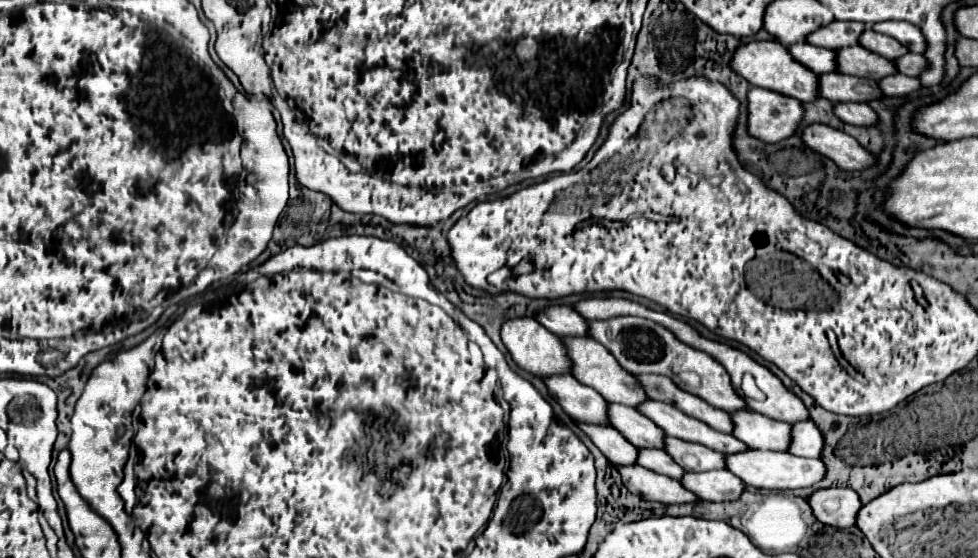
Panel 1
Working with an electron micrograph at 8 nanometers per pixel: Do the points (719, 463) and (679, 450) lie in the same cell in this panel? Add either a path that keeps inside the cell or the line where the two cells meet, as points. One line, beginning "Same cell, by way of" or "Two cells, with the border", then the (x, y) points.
Same cell, by way of (698, 453)

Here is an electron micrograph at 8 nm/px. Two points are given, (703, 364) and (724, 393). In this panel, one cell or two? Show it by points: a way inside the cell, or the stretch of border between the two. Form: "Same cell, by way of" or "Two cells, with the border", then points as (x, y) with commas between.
Same cell, by way of (711, 379)

